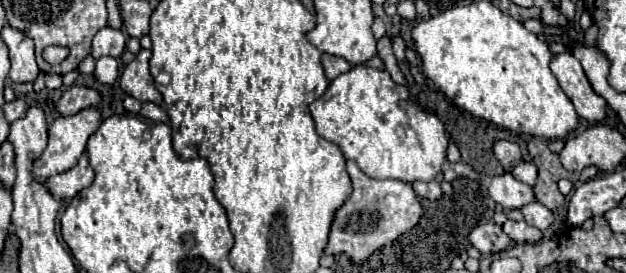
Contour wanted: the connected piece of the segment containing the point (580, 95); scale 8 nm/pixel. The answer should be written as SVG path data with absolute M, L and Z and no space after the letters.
M564 52L554 56L550 62L550 70L556 76L564 94L572 100L580 118L588 122L600 122L606 116L604 98L596 96L580 62L572 54Z

